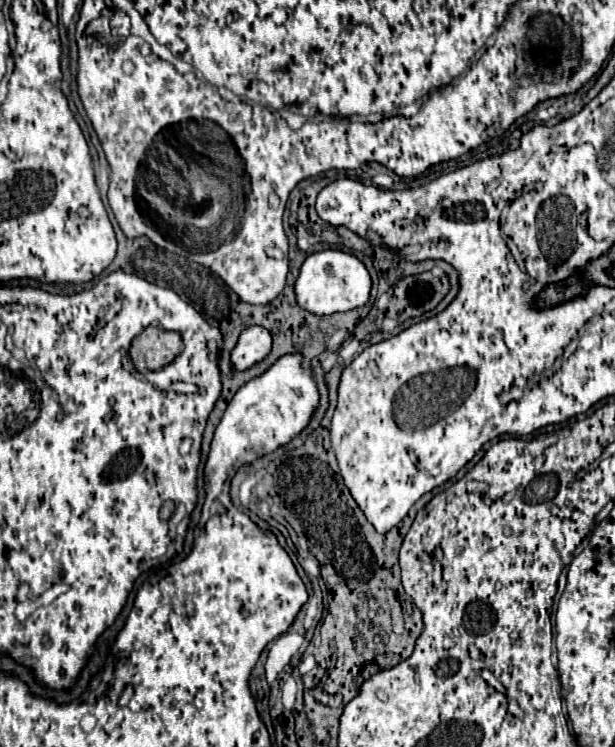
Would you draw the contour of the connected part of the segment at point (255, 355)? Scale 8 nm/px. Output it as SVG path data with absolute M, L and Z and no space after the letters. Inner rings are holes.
M249 326L239 334L239 340L233 348L233 368L247 370L261 362L271 352L271 334L261 326Z

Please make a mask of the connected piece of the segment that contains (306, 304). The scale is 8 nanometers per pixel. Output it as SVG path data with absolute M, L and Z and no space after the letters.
M323 250L309 254L295 282L297 304L319 316L362 307L369 300L369 292L371 292L371 276L367 268L353 254L345 254L341 250Z

